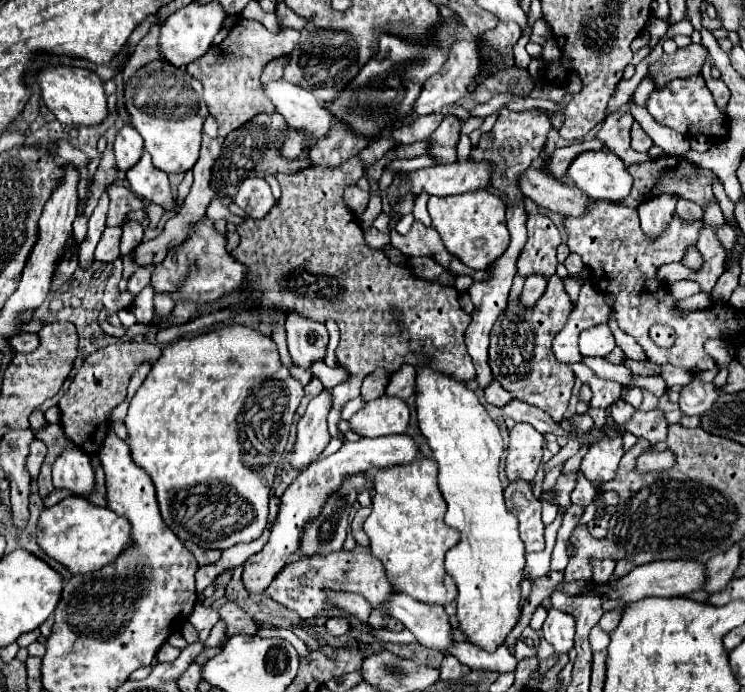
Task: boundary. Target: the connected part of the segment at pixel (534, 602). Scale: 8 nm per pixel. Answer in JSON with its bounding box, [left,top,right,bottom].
[509,571,563,653]

